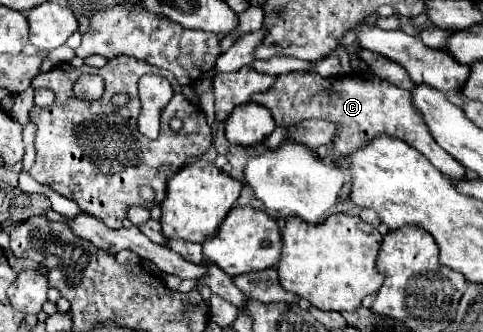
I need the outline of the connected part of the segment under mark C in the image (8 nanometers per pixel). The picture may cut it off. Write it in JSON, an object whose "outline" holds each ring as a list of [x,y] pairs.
{"outline":[[[289,72],[281,74],[275,80],[275,86],[267,90],[267,94],[255,94],[251,98],[255,104],[267,106],[277,122],[277,126],[283,124],[295,124],[301,120],[311,118],[327,118],[339,124],[339,134],[335,136],[335,152],[341,156],[349,156],[363,148],[371,138],[379,134],[387,134],[391,138],[399,138],[419,150],[437,170],[441,170],[445,176],[461,180],[465,176],[463,166],[455,162],[445,150],[439,150],[435,146],[435,140],[429,132],[429,128],[423,122],[423,116],[413,106],[413,96],[407,90],[401,90],[381,78],[367,78],[367,76],[351,76],[351,78],[319,78],[311,72]]]}

